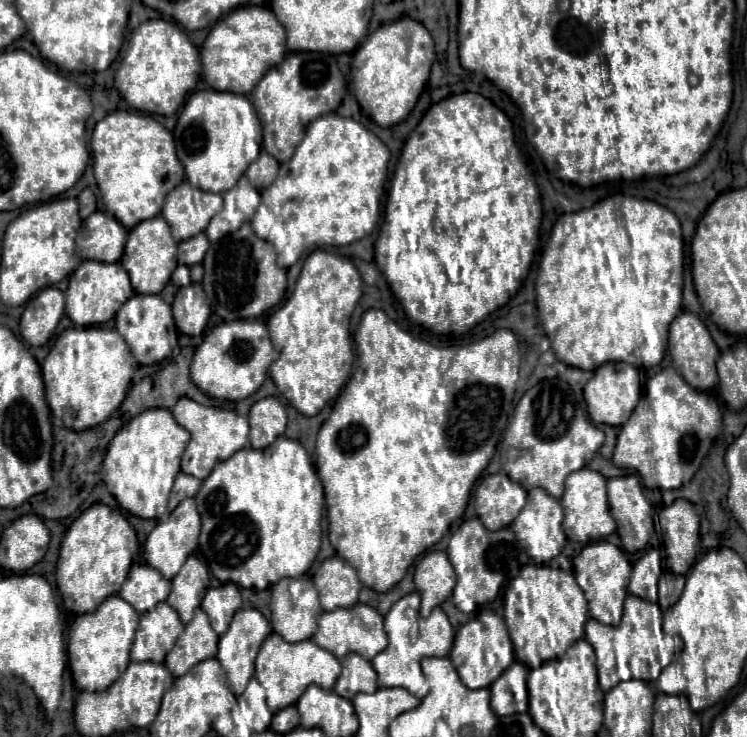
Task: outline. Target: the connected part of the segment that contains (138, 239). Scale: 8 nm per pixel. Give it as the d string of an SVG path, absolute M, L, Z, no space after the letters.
M162 216L140 222L130 230L124 256L120 260L124 270L128 270L134 292L138 294L160 294L164 284L170 280L172 270L176 268L176 240L170 234L170 226Z

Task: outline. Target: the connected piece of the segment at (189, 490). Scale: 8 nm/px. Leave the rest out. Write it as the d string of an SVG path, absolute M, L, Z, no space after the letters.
M178 474L176 476L176 482L174 482L174 488L172 488L172 494L170 494L170 502L168 502L168 512L172 512L178 502L182 502L184 498L192 498L196 496L196 492L200 490L202 482L194 476L188 476L188 474Z

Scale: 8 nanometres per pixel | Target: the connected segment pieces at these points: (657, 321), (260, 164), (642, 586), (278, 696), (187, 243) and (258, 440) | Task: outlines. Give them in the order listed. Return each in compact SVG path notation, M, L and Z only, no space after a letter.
M608 196L600 202L596 202L588 210L572 212L572 214L562 214L554 228L552 234L542 250L542 260L536 276L536 306L540 306L538 316L544 326L546 336L552 342L552 350L556 358L568 366L580 368L580 370L596 370L596 366L602 366L604 362L628 362L636 368L650 368L656 366L664 358L664 350L668 344L668 326L676 318L676 314L682 308L682 274L684 274L684 245L680 220L676 218L674 212L670 212L666 206L660 206L652 200L644 198L634 198L634 196Z
M262 150L260 156L248 166L246 178L252 182L252 186L256 186L256 190L266 190L278 174L278 166L278 160Z
M648 550L632 568L628 592L648 602L658 602L658 576L660 576L660 552Z
M272 632L260 646L260 654L256 656L256 672L254 678L264 686L266 690L266 700L268 706L272 710L280 710L284 706L292 706L298 702L300 694L304 694L304 690L310 684L316 684L324 690L330 690L336 682L336 678L341 673L341 663L338 658L316 646L312 640L302 640L302 642L286 642L284 638L280 638L280 634Z
M198 234L190 240L184 240L178 244L178 262L192 266L192 264L200 264L206 250L208 250L210 242L206 238L206 234Z
M268 396L258 400L248 414L252 448L270 446L286 430L286 408L278 398Z

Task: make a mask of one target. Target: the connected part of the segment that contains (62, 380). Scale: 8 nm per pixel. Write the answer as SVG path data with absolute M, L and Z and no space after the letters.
M68 328L64 330L42 364L46 402L56 418L70 430L88 430L104 420L126 398L136 360L124 338L108 328Z

